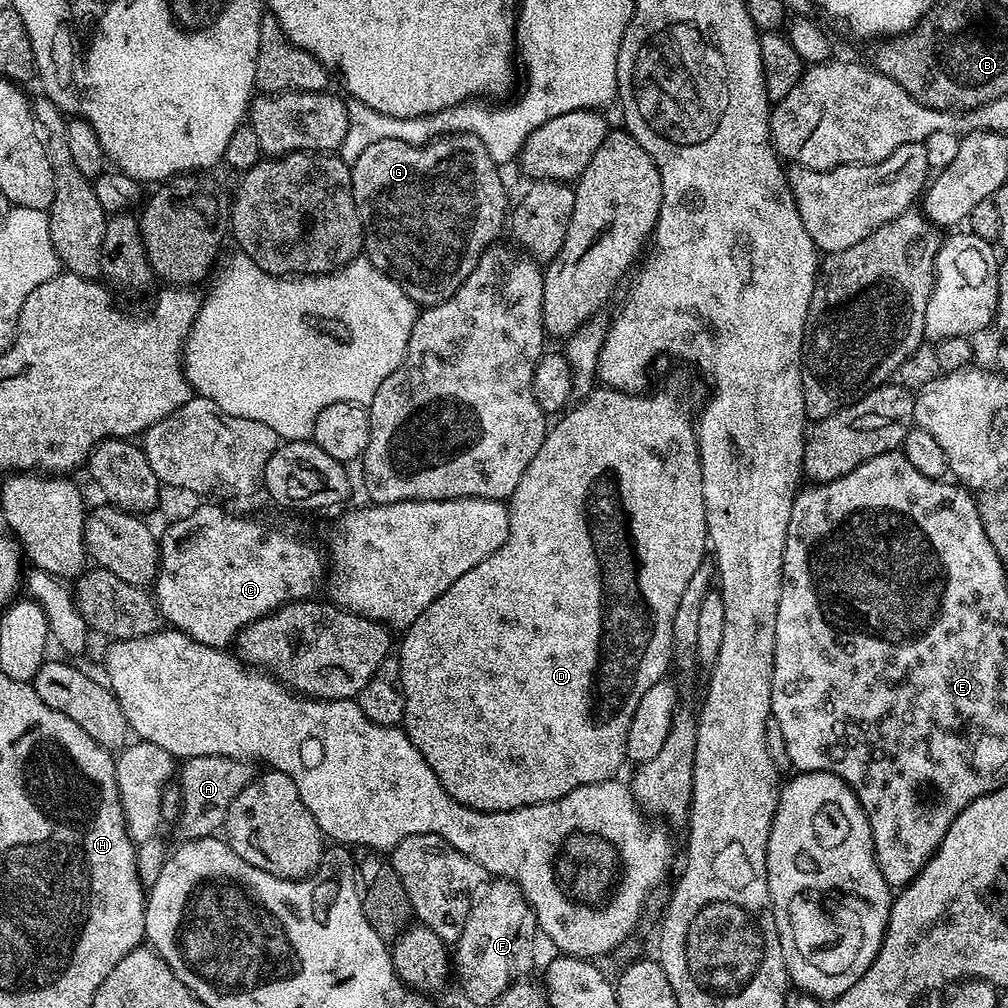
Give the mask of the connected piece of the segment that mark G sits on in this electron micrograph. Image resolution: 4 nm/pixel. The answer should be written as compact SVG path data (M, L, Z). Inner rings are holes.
M449 132L447 136L437 136L428 144L411 144L410 142L394 142L393 140L374 142L370 146L366 146L364 153L358 157L358 162L354 162L350 167L352 169L354 202L364 227L364 252L367 259L371 260L374 266L378 266L378 270L382 270L390 279L397 280L404 293L417 306L432 308L436 304L449 300L458 290L458 286L462 286L462 282L466 282L466 278L470 278L474 266L478 266L484 251L499 241L496 239L499 238L500 231L503 228L505 231L510 203L508 204L508 196L504 193L504 184L500 181L501 169L492 161L490 154L486 154L486 146L482 146L482 142L476 136L471 136L465 132Z

